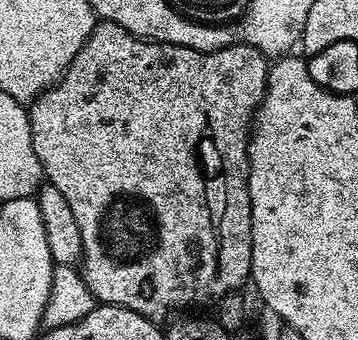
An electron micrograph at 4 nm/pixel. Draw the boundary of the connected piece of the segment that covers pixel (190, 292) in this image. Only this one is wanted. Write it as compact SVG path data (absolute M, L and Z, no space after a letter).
M100 20L96 29L90 34L88 41L82 46L82 50L78 50L74 62L70 62L70 66L64 72L64 77L52 88L48 88L41 96L31 101L28 108L28 117L30 118L32 137L34 138L34 154L38 154L38 162L42 162L45 181L54 185L62 193L62 198L66 198L66 202L70 202L70 211L74 213L74 218L78 221L78 234L82 234L83 280L100 304L117 304L126 310L134 310L134 314L142 314L150 321L160 322L160 319L163 321L181 310L195 309L192 308L195 304L209 303L208 305L211 305L213 302L221 300L226 294L243 289L243 284L247 285L249 283L252 274L252 211L250 210L250 194L248 193L248 137L256 107L262 102L264 91L268 85L269 67L269 57L249 44L231 44L222 50L199 52L198 50L190 50L186 46L160 44L156 40L141 40L140 37L130 34L130 30L126 30L114 22Z

